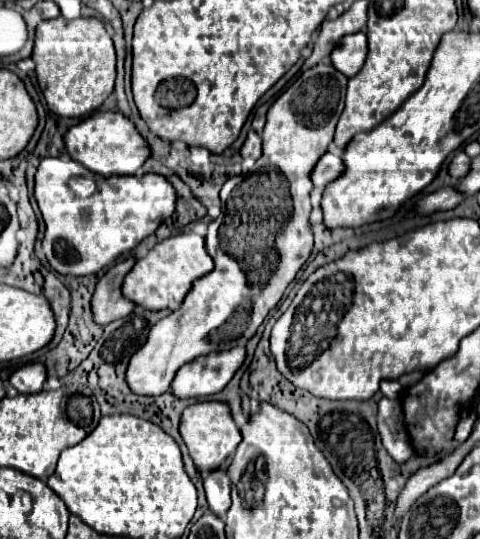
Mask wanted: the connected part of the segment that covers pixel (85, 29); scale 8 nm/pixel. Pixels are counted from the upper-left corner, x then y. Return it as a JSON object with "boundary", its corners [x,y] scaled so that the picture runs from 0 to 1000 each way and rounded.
{"boundary":[[[110,33],[110,37],[90,37],[73,52],[73,89],[65,100],[73,115],[73,134],[77,134],[77,152],[81,163],[94,178],[94,189],[106,208],[123,215],[144,215],[144,219],[173,219],[194,212],[198,204],[210,200],[215,186],[235,171],[240,156],[240,89],[231,78],[227,59],[219,56],[215,41],[202,33]]]}

